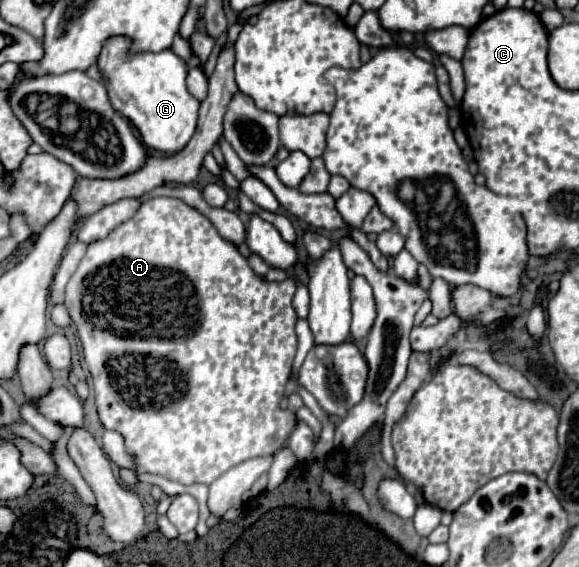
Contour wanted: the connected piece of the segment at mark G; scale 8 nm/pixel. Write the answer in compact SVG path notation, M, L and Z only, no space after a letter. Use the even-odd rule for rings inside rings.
M115 35L107 39L97 57L97 67L113 109L137 127L141 141L147 147L161 153L181 151L195 133L199 101L189 95L185 77L191 67L199 65L200 60L196 55L185 61L177 57L171 49L159 53L137 53L131 49L131 39L125 35Z

